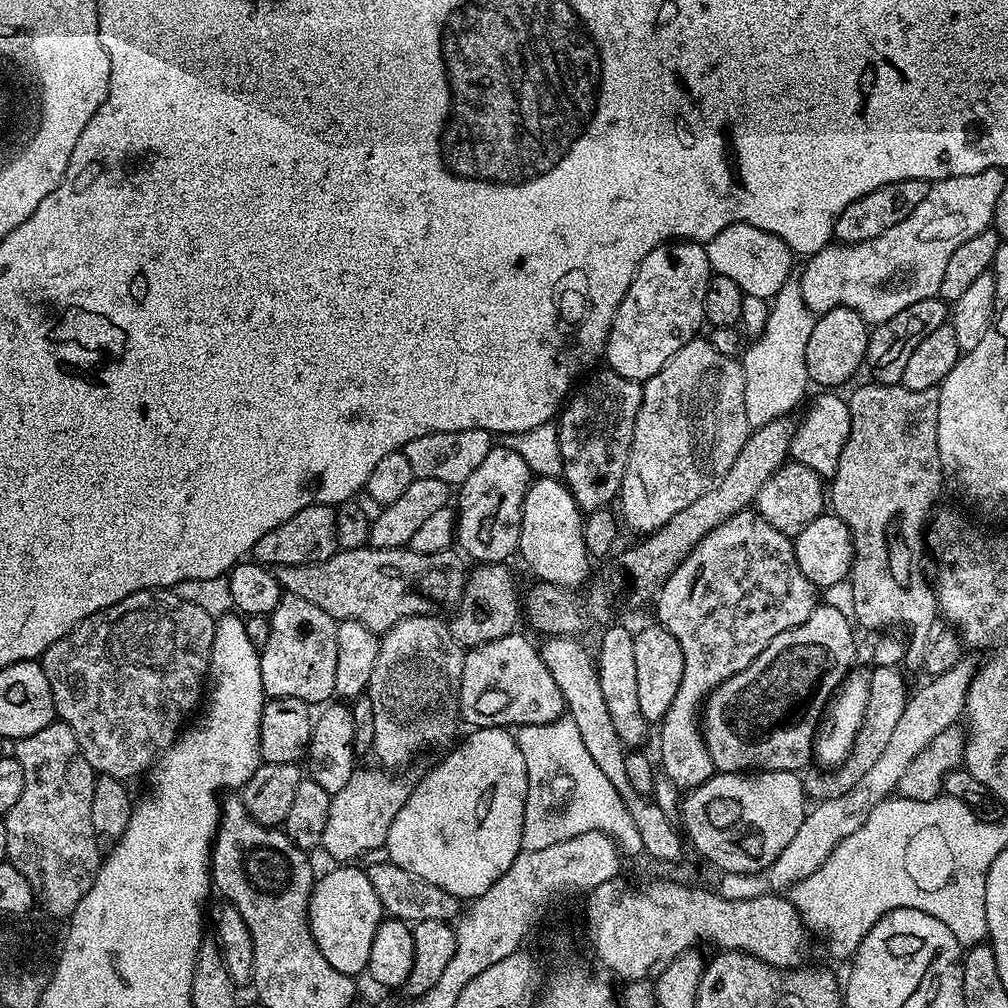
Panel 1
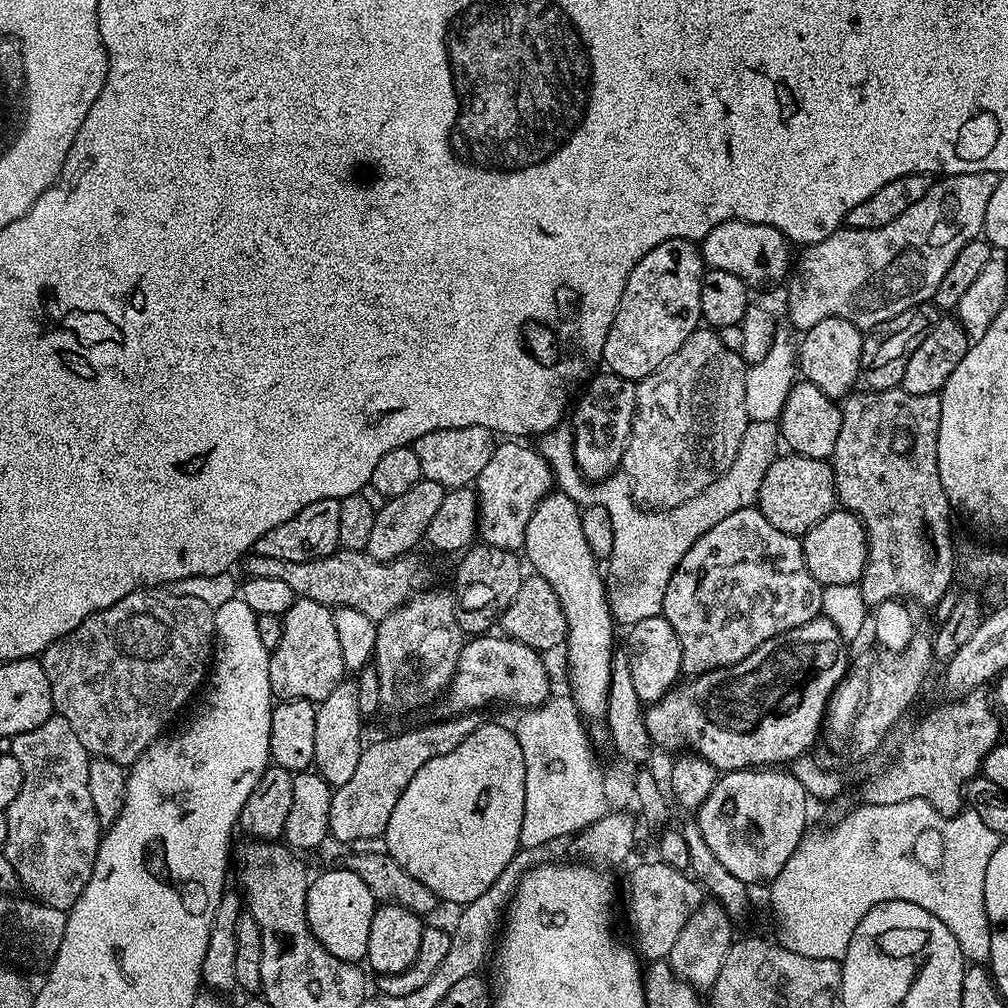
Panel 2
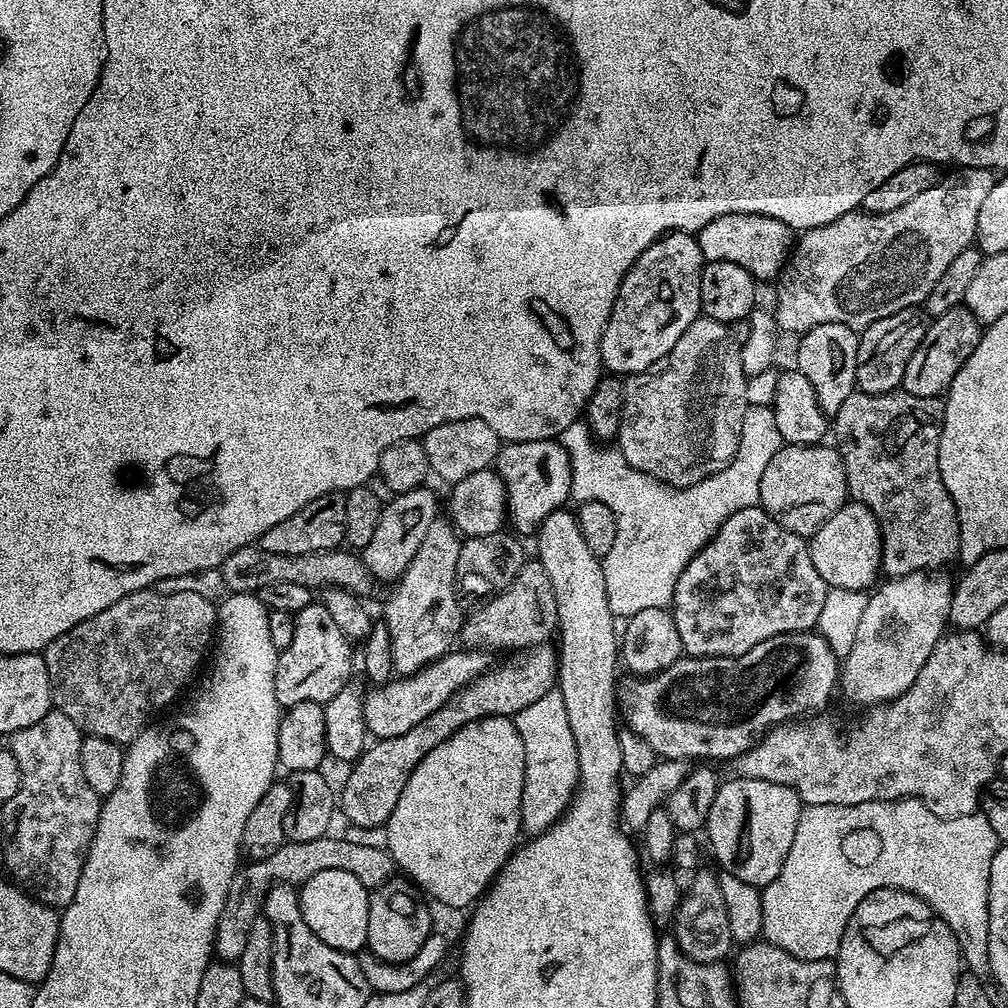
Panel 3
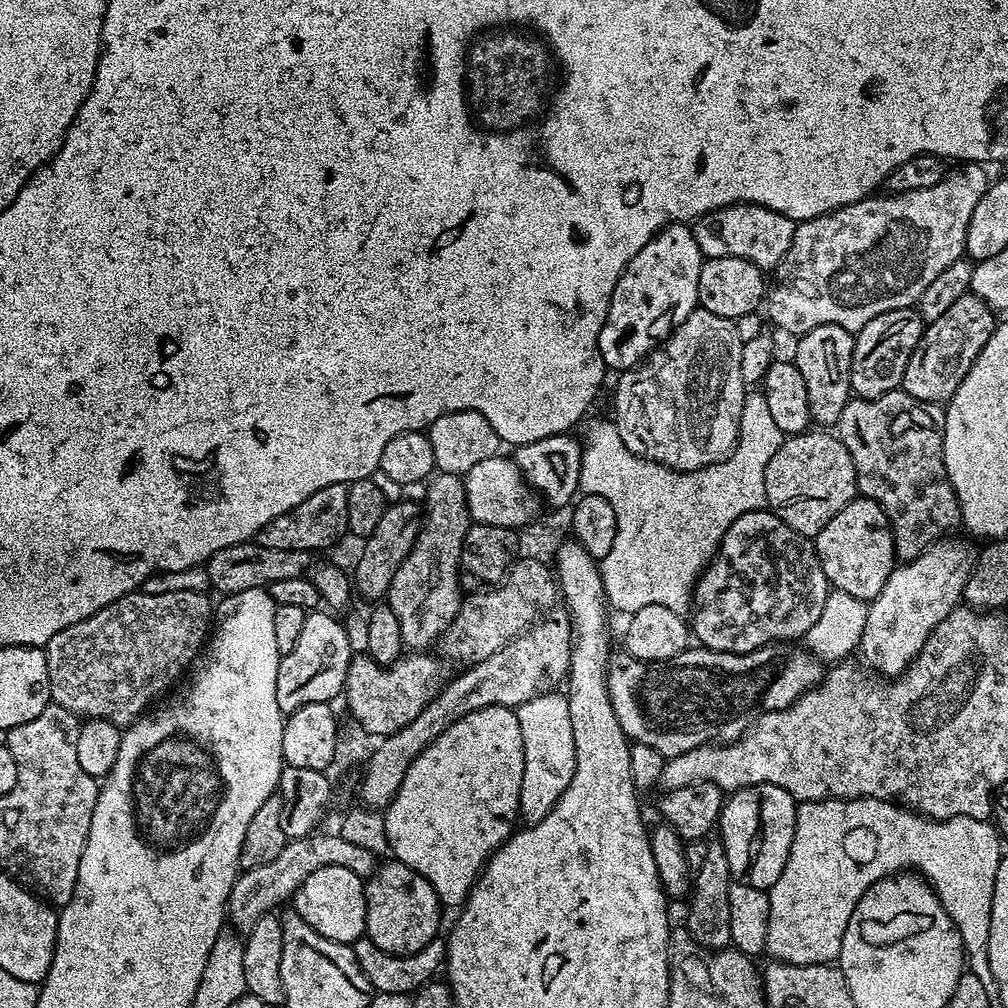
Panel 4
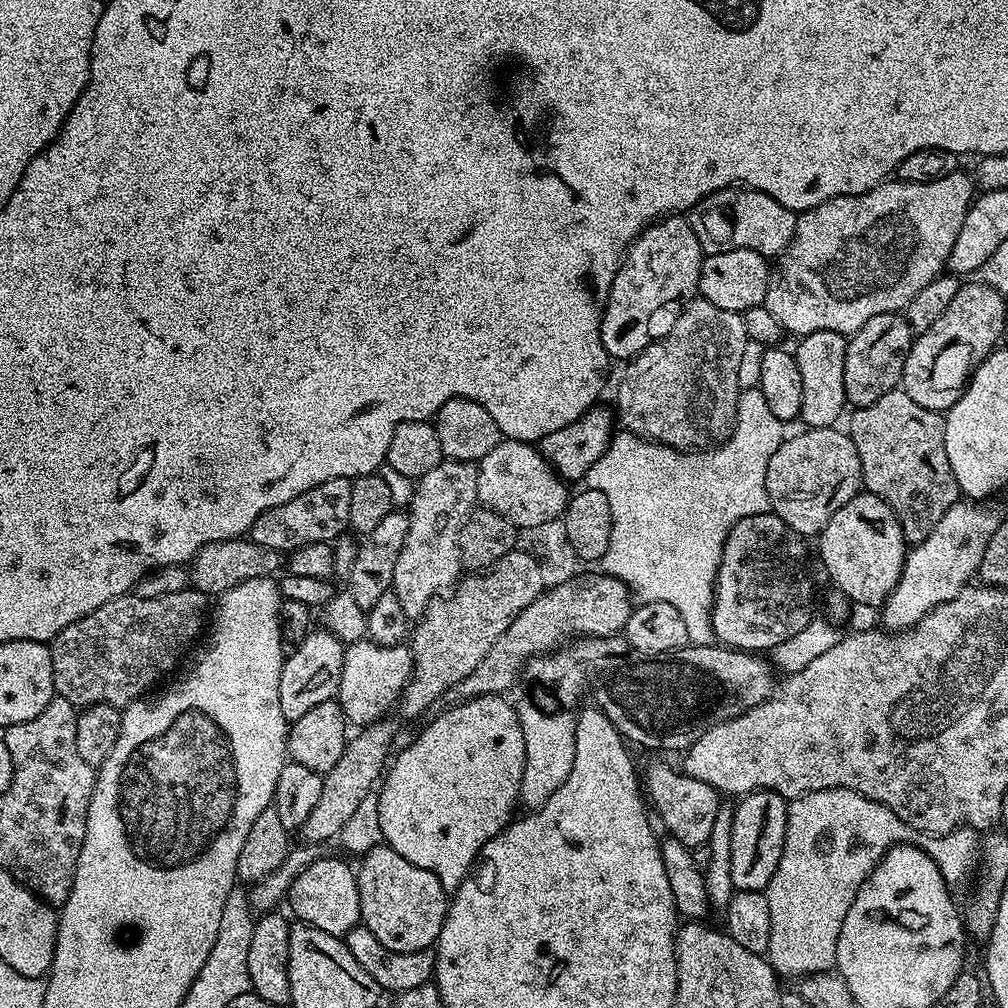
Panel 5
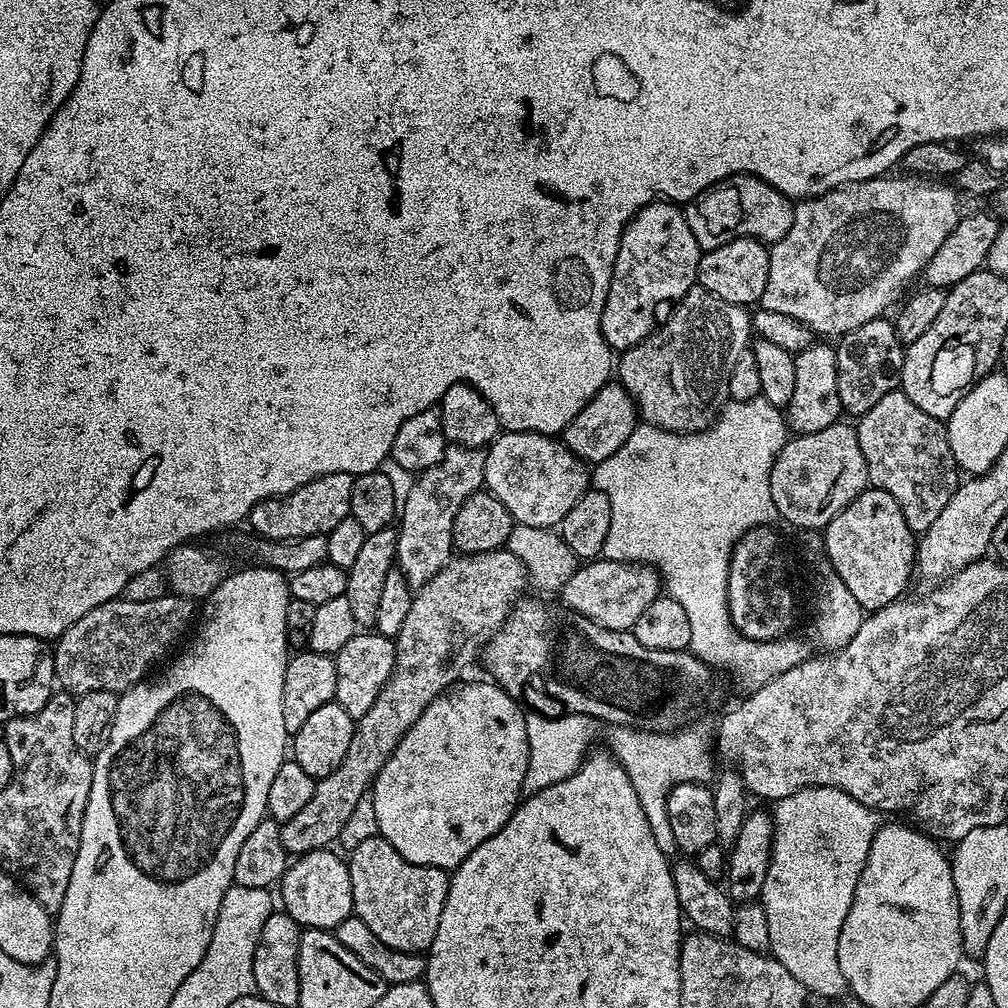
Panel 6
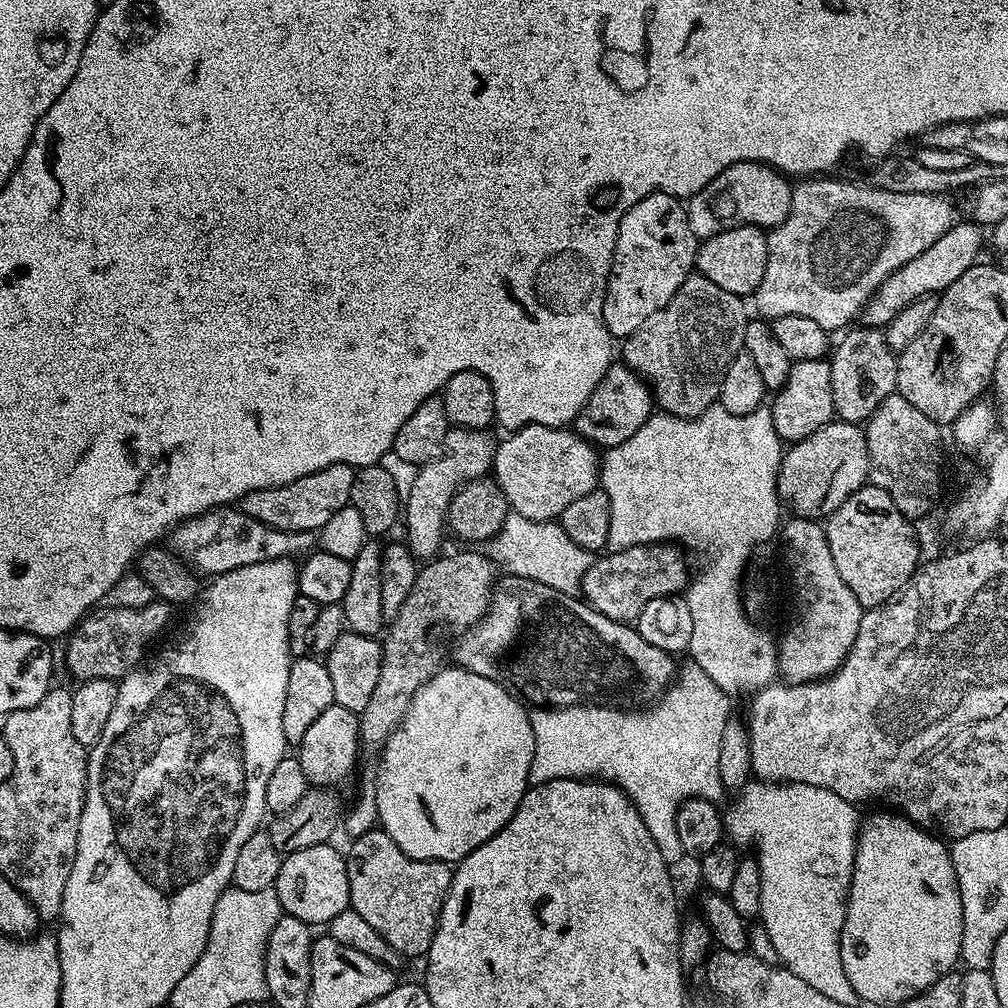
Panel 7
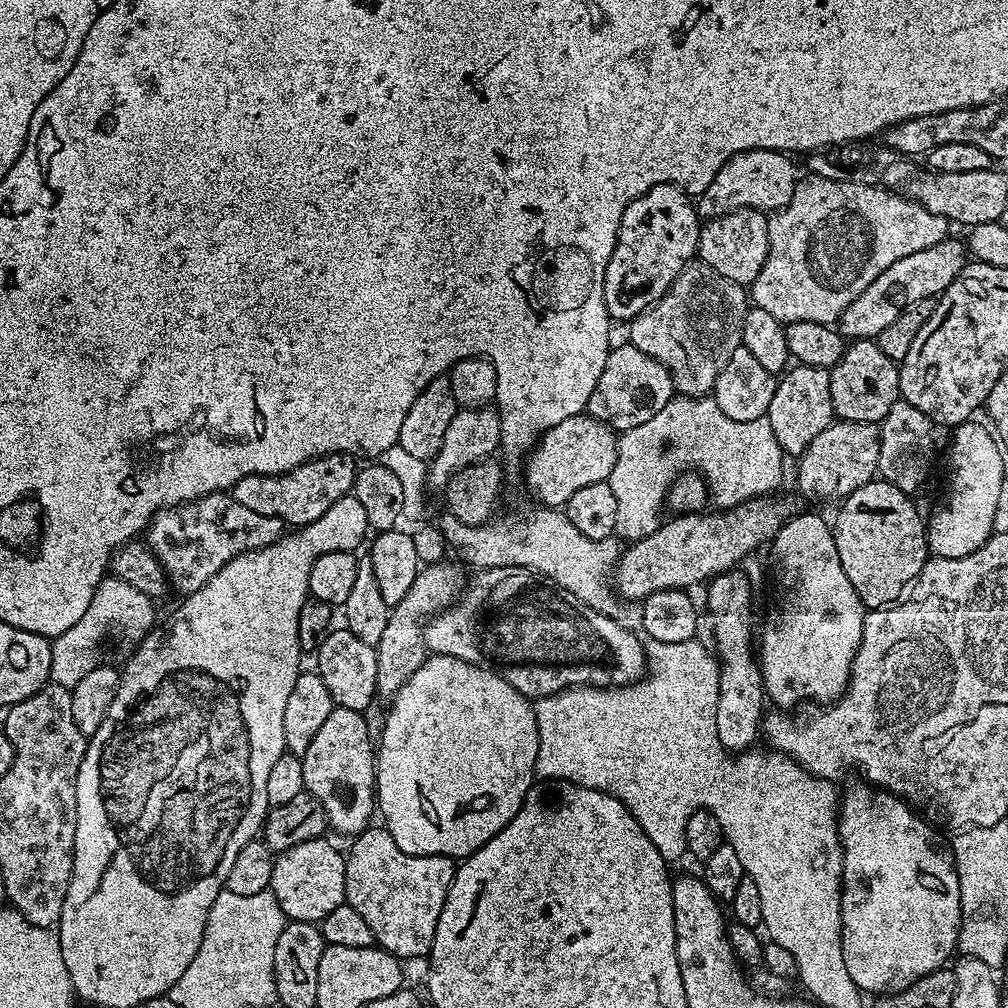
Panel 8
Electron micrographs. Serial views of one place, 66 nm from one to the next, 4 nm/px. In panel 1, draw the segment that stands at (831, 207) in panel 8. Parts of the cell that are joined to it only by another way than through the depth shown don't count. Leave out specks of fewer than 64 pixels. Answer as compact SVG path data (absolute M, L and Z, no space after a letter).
M998 168L937 180L929 187L926 198L898 226L890 226L886 234L857 244L828 244L807 257L808 265L804 273L799 273L804 303L813 314L849 308L875 326L894 318L894 314L902 314L914 302L936 296L954 250L966 238L993 227L998 194L1002 194L1005 183L1005 173Z

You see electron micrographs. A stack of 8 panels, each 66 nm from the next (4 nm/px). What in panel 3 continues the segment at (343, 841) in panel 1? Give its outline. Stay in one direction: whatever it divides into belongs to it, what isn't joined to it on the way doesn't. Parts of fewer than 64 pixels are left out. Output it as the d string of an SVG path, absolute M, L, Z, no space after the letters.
M537 646L527 654L516 654L505 668L489 667L477 680L471 680L460 692L456 692L430 718L422 718L418 726L406 730L406 734L398 734L398 738L377 739L369 743L358 760L351 765L352 773L344 780L344 789L338 792L338 808L356 828L376 828L387 825L390 814L394 814L394 806L398 806L398 798L402 798L402 790L410 774L434 750L434 746L442 746L446 738L458 734L462 726L487 716L506 716L515 718L526 706L538 702L542 694L550 691L548 680L555 681L558 676L558 656L551 647Z

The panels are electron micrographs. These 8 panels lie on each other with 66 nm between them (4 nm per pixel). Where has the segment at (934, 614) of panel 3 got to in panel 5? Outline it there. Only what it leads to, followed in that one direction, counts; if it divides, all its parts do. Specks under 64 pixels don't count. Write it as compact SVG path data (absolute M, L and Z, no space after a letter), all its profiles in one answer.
M967 498L957 500L922 543L907 549L902 574L882 605L885 629L913 628L930 610L950 602L950 598L969 587L971 580L968 579L979 573L990 538L994 537L1002 519L1002 512L990 505Z

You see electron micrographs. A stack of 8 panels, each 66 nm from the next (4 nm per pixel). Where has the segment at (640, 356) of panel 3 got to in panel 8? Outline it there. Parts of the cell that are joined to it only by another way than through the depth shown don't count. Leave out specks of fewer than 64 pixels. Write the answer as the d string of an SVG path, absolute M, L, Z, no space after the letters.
M673 184L654 186L646 190L646 194L628 203L622 214L618 238L612 257L608 260L604 279L604 301L613 321L631 322L635 316L640 316L664 297L666 290L678 278L678 274L693 263L700 246L701 223L693 197Z

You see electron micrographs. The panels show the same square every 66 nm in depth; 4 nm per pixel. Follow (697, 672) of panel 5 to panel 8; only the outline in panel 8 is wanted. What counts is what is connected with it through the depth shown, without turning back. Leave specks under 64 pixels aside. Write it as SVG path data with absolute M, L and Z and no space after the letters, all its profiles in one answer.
M498 564L495 566L484 566L480 573L476 576L476 584L469 583L466 591L461 595L451 608L445 608L443 612L432 617L424 626L424 647L429 653L437 656L453 656L454 658L462 658L471 664L481 663L496 672L503 680L510 682L510 686L514 686L514 690L521 692L523 696L529 698L539 698L541 696L552 696L555 692L563 692L565 688L574 688L577 686L591 686L594 688L607 688L612 685L623 686L625 684L635 684L641 679L646 672L646 644L639 635L628 629L623 628L617 617L607 616L605 612L594 610L590 606L586 606L586 602L582 602L578 598L574 598L574 594L570 594L565 588L560 588L551 580L535 573L531 568L519 568L516 564Z

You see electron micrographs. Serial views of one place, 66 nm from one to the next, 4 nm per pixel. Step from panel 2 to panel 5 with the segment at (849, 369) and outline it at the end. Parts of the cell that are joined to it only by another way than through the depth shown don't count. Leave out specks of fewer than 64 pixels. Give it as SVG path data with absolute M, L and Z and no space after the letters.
M818 330L803 337L794 348L798 371L802 374L802 410L799 419L810 428L831 428L846 409L844 398L844 366L848 340L845 333Z

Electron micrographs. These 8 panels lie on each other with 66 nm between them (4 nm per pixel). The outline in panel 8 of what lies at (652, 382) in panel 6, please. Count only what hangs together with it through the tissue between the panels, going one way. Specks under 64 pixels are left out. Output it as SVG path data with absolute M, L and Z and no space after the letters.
M699 262L688 265L678 274L678 278L666 290L666 294L658 303L645 310L640 316L635 316L627 325L627 343L633 344L642 354L650 354L672 376L672 387L682 396L706 396L713 391L718 378L730 356L740 345L744 335L742 326L750 307L750 296L745 285L730 282L730 278L722 278L710 266Z

